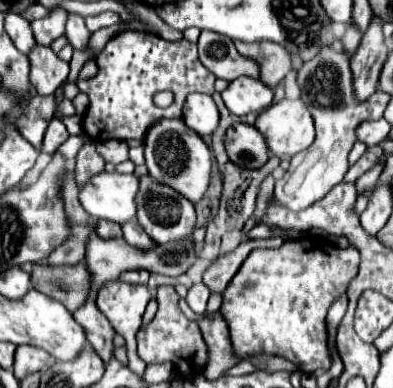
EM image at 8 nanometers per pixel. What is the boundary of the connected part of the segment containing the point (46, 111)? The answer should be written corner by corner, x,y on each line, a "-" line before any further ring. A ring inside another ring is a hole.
31,97
21,115
17,117
17,129
19,133
35,147
41,149
41,141
45,135
45,129
49,125
49,119
55,111
55,97

